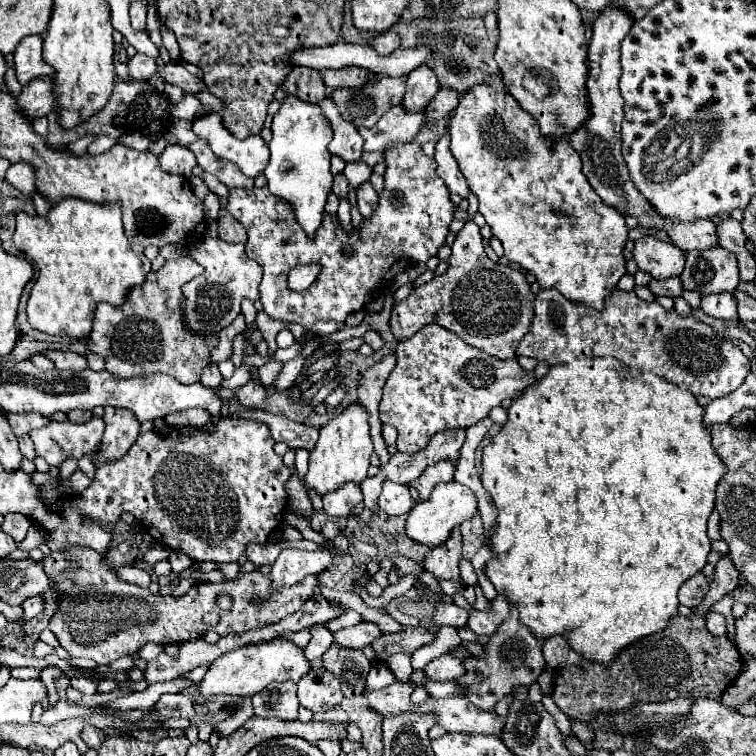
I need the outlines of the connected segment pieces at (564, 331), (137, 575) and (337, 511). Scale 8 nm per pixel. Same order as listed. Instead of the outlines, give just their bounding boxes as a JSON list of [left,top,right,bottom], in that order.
[[516,290,750,398],[116,566,150,588],[322,482,362,518]]

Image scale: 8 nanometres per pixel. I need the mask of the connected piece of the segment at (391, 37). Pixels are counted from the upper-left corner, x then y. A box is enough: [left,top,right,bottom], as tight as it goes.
[372,30,400,56]

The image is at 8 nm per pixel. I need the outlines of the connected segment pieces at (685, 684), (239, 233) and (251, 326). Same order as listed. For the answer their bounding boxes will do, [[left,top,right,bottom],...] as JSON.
[[552,614,742,720],[218,210,246,242],[242,300,258,330]]

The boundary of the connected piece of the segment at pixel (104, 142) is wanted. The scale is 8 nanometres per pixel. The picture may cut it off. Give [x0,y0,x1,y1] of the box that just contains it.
[88,136,116,154]

